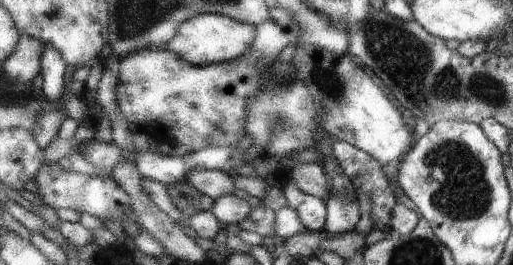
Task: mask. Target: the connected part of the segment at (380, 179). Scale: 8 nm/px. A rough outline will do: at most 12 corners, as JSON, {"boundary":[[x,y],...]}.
{"boundary":[[347,142],[332,151],[369,195],[373,227],[390,235],[397,203],[382,163]]}

